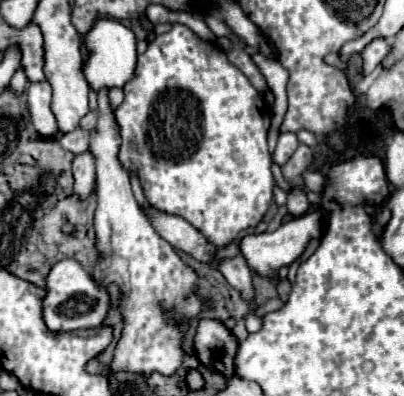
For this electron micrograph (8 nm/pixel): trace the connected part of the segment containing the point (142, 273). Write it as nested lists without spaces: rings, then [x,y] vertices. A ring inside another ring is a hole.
[[[108,90],[98,92],[98,112],[98,124],[90,132],[90,150],[96,156],[98,200],[94,212],[98,262],[92,268],[92,278],[104,288],[110,284],[118,286],[122,292],[118,310],[124,318],[122,336],[114,348],[110,370],[140,372],[144,378],[154,372],[170,376],[176,374],[178,366],[182,366],[186,358],[182,340],[188,332],[190,320],[194,320],[200,312],[210,310],[212,306],[194,294],[194,284],[198,282],[196,270],[192,270],[154,230],[132,194],[130,176],[116,158],[120,136],[108,104]]]

